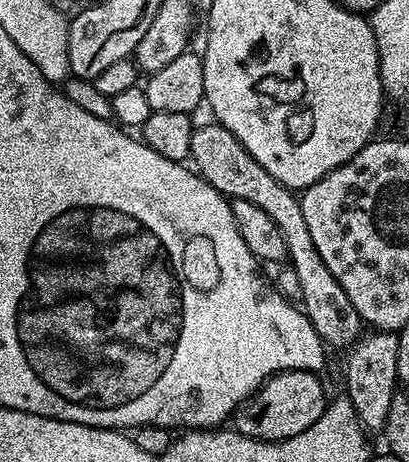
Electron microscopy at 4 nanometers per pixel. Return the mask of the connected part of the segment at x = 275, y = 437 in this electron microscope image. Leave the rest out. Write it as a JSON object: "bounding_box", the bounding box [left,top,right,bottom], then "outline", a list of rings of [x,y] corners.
{"bounding_box":[233,370,329,442],"outline":[[[280,370],[271,378],[268,378],[233,415],[234,429],[242,434],[245,438],[255,438],[259,442],[284,442],[293,436],[301,436],[301,432],[305,432],[309,428],[313,428],[313,424],[317,424],[317,420],[321,420],[321,416],[327,410],[329,394],[323,391],[323,382],[319,379],[318,373],[309,370]]]}

